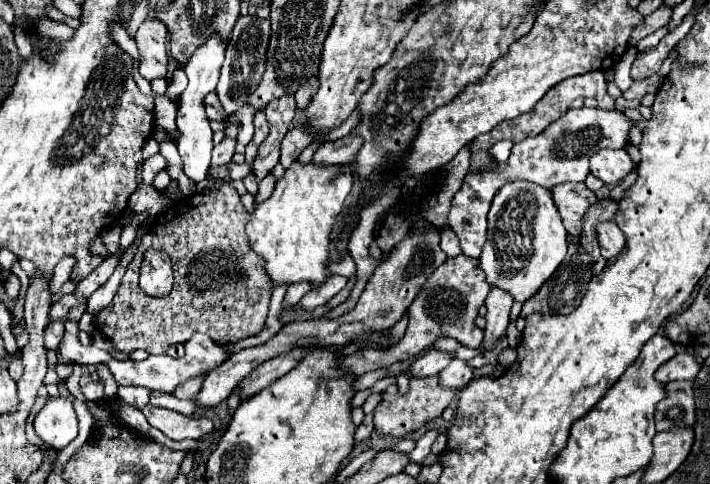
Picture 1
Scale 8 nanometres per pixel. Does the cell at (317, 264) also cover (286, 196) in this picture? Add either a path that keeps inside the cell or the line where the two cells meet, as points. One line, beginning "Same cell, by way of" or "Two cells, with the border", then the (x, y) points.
Same cell, by way of (302, 230)

